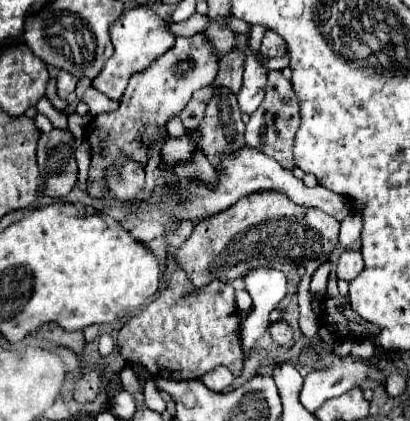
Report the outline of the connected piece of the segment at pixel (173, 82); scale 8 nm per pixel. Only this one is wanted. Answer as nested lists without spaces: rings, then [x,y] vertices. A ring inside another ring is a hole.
[[[202,32],[190,38],[178,36],[176,44],[166,54],[152,62],[144,72],[138,72],[130,78],[118,110],[102,114],[100,128],[96,128],[94,124],[86,128],[86,140],[92,146],[92,164],[88,178],[88,192],[92,196],[100,198],[108,194],[108,188],[104,184],[104,168],[122,166],[124,158],[134,158],[136,162],[146,164],[148,148],[156,140],[156,128],[164,126],[170,116],[180,114],[198,88],[210,86],[214,82],[220,56],[208,42],[210,40]]]

